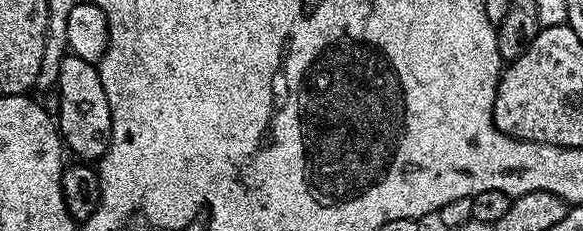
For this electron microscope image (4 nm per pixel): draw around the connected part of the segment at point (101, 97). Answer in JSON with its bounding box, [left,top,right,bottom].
[55,54,111,162]

